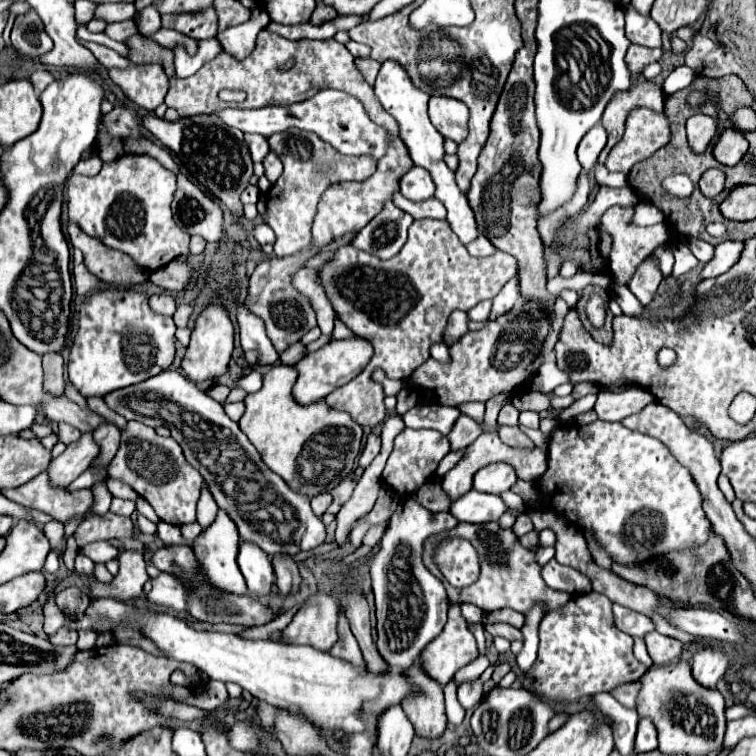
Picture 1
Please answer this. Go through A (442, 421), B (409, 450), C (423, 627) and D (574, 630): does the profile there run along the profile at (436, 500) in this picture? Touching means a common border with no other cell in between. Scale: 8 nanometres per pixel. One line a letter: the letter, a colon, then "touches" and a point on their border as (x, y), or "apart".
A: apart
B: touches (422, 484)
C: touches (426, 507)
D: apart

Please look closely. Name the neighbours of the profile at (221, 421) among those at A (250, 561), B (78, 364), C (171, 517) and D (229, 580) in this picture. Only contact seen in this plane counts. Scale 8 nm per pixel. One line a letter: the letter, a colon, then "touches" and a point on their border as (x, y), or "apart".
A: touches (257, 546)
B: touches (135, 383)
C: touches (188, 461)
D: touches (232, 521)

